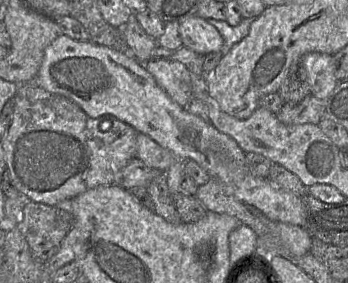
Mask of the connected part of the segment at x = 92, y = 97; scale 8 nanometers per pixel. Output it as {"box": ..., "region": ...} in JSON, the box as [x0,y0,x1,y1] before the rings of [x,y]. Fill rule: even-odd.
{"box":[32,34,308,227],"region":[[[60,34],[46,48],[42,64],[32,83],[51,93],[71,99],[91,118],[112,115],[132,126],[138,133],[148,135],[161,147],[169,150],[176,159],[166,171],[168,189],[172,195],[181,192],[180,179],[184,173],[183,164],[190,159],[196,161],[211,178],[218,179],[231,186],[236,199],[256,208],[270,220],[304,227],[308,215],[304,199],[277,187],[268,178],[251,175],[245,164],[245,152],[237,142],[227,134],[217,130],[209,121],[190,113],[186,108],[173,101],[157,84],[154,77],[146,69],[145,64],[130,53],[98,45],[91,41],[77,41]]]}

